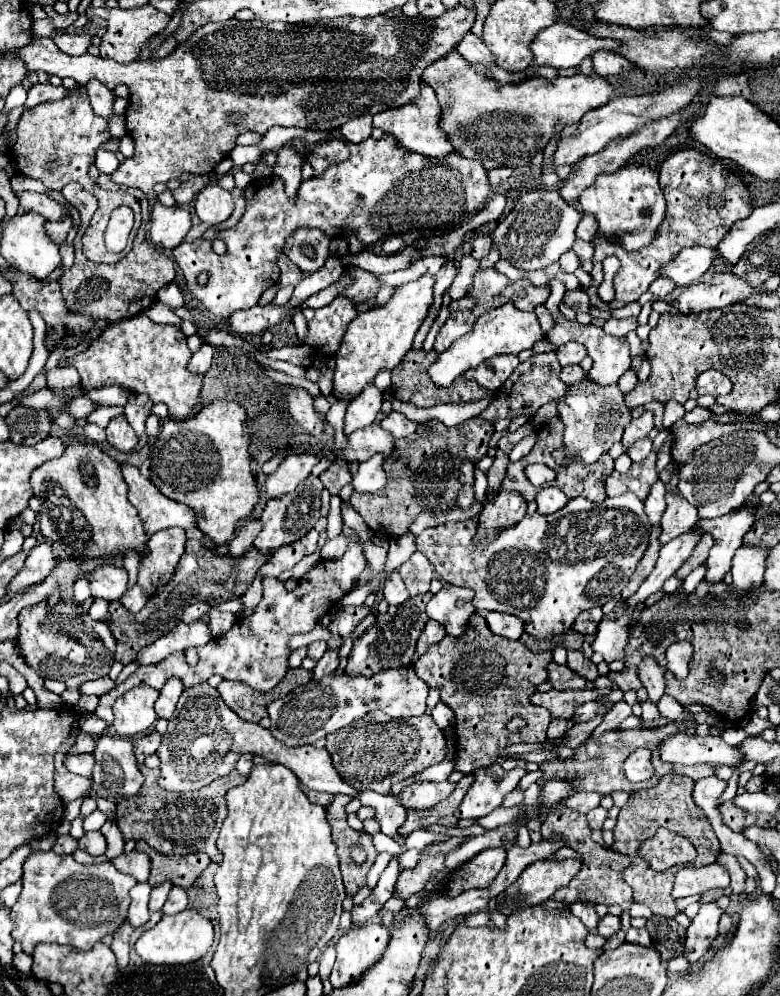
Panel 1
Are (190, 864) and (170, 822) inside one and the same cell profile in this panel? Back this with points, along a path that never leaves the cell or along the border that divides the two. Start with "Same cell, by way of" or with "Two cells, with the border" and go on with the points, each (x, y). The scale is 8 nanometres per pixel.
Two cells, with the border (135, 841), (147, 842), (156, 852), (165, 855), (208, 854), (211, 863)

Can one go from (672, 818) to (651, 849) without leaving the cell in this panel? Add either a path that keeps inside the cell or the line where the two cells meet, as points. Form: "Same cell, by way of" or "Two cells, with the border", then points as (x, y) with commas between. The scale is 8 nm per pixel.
Two cells, with the border (637, 855), (642, 842), (652, 838), (661, 827), (664, 827), (686, 837), (695, 846), (697, 856), (689, 863), (689, 866)

